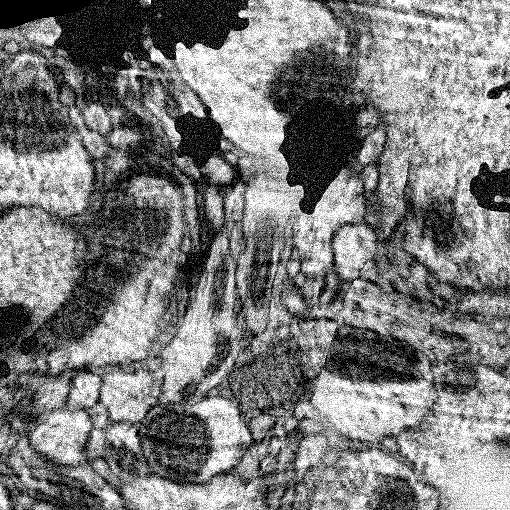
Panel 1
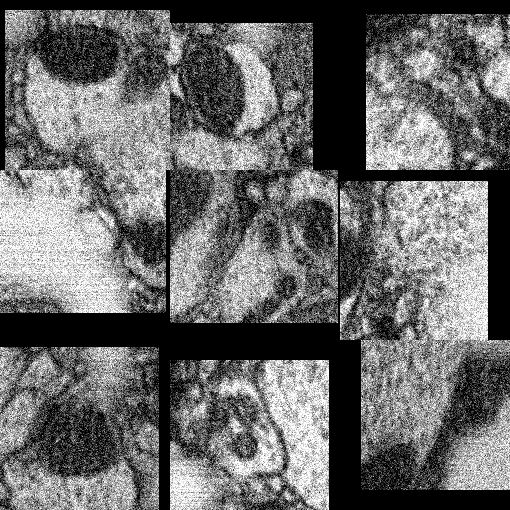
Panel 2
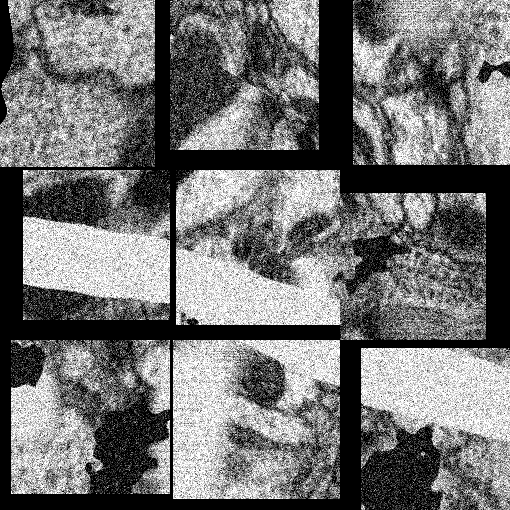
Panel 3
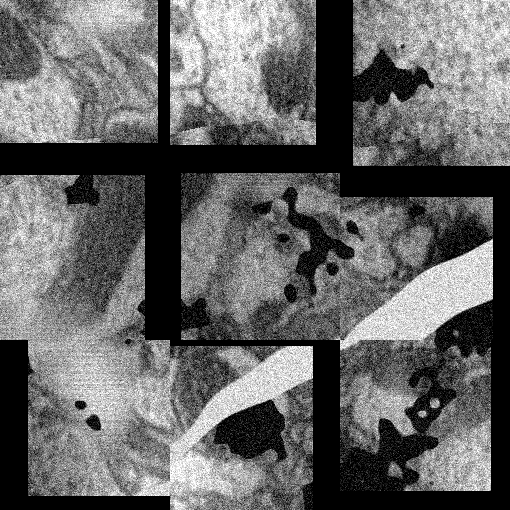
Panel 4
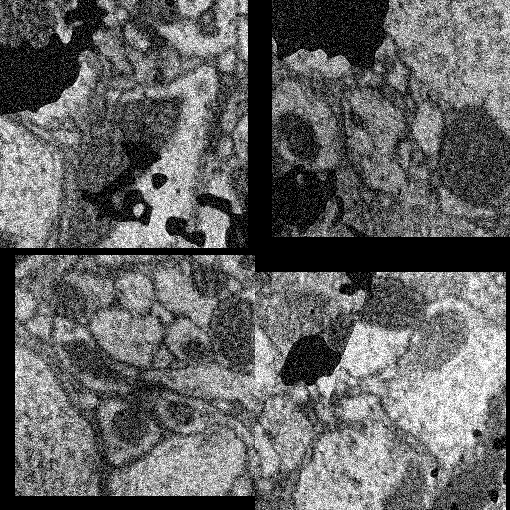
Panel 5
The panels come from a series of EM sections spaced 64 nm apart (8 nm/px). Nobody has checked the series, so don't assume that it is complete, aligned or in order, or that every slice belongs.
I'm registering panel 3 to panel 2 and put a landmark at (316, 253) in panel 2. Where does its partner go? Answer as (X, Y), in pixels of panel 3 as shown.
(348, 219)

